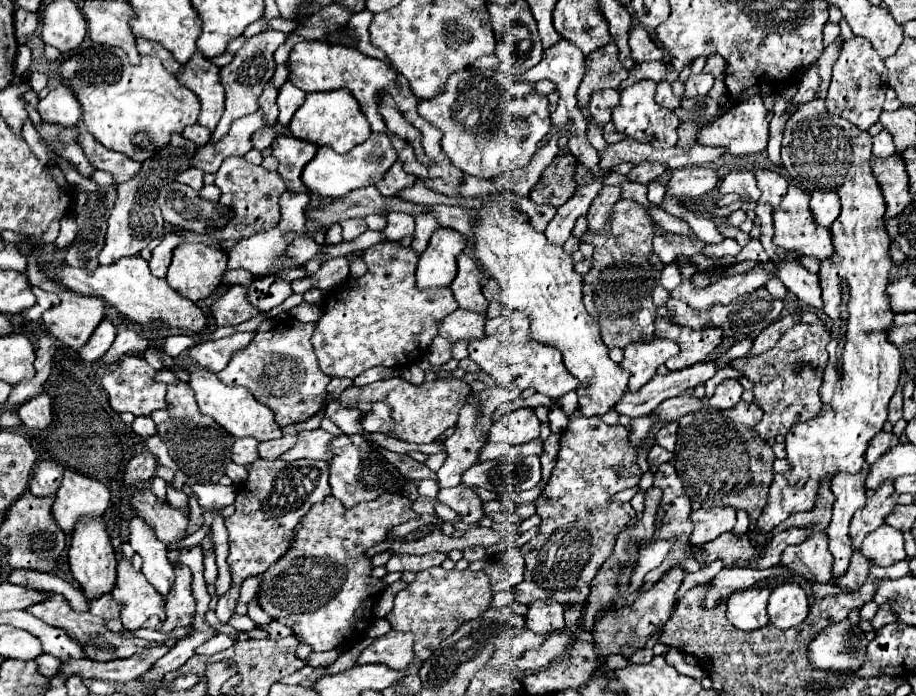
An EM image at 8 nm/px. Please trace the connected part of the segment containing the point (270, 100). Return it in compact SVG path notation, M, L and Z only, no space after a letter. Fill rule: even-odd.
M268 81L260 99L258 99L260 109L266 113L266 117L270 117L270 121L266 121L266 125L276 125L276 115L278 115L276 97L278 97L278 87L274 87L274 81Z

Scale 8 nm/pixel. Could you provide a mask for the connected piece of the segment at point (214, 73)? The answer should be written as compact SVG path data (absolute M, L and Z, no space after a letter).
M196 51L190 61L180 65L180 71L176 75L178 81L200 99L202 109L198 115L198 123L208 127L210 131L220 121L224 109L224 89L218 71L220 69L212 61L208 61L200 51Z

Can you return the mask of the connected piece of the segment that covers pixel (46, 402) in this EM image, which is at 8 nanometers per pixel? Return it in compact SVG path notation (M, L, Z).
M40 393L30 401L26 401L26 405L20 405L18 415L28 427L34 427L34 429L48 427L52 421L52 401L48 393Z

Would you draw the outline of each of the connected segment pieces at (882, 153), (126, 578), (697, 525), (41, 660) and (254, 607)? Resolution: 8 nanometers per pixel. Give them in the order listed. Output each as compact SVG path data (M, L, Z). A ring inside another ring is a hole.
M882 129L872 141L874 141L874 145L872 145L872 155L874 157L890 157L890 155L896 153L894 143L892 143L892 135L888 131Z
M128 559L118 561L118 577L112 589L112 599L124 603L122 607L122 625L128 631L138 631L146 625L150 617L160 617L164 621L164 605L160 593L146 581L140 571L134 571Z
M712 507L710 511L698 509L690 513L690 519L694 523L694 531L690 535L690 545L696 549L696 557L700 563L706 563L706 553L702 547L708 541L714 541L726 531L732 531L736 523L736 511L730 507Z
M42 655L42 657L38 657L36 659L36 665L38 665L38 671L42 673L42 675L46 675L46 677L54 677L58 671L56 669L60 669L60 661L58 661L58 657L54 657L54 655Z
M258 595L248 603L248 617L250 617L252 621L256 621L258 625L268 625L268 623L274 621L274 619L262 609L262 605L260 605L260 601L258 601Z

